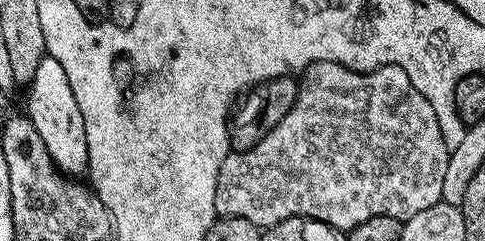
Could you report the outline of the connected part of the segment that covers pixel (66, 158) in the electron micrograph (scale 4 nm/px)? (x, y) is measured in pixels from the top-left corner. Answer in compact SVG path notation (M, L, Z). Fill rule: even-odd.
M42 58L40 68L36 68L36 76L32 76L27 90L30 91L26 94L24 113L32 120L32 124L36 124L36 132L40 132L40 137L44 139L54 165L67 176L85 175L88 164L88 140L84 136L84 116L80 116L79 105L76 104L64 69L54 58Z

